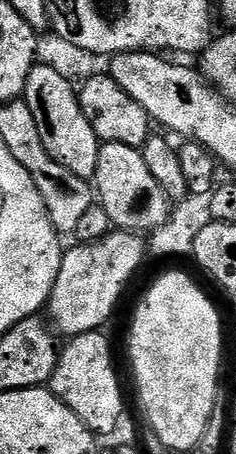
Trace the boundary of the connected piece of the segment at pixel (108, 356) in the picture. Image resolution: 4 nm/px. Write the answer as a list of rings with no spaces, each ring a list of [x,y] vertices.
[[[99,330],[72,336],[66,342],[69,344],[66,347],[64,344],[60,348],[55,373],[49,378],[47,384],[53,396],[63,401],[63,405],[67,405],[71,413],[75,413],[75,417],[79,417],[79,421],[83,421],[83,425],[98,437],[111,434],[120,425],[121,418],[125,415],[125,399],[121,396],[121,379],[117,376],[116,365],[113,364],[113,347],[109,344],[109,339],[105,334],[104,330]]]

